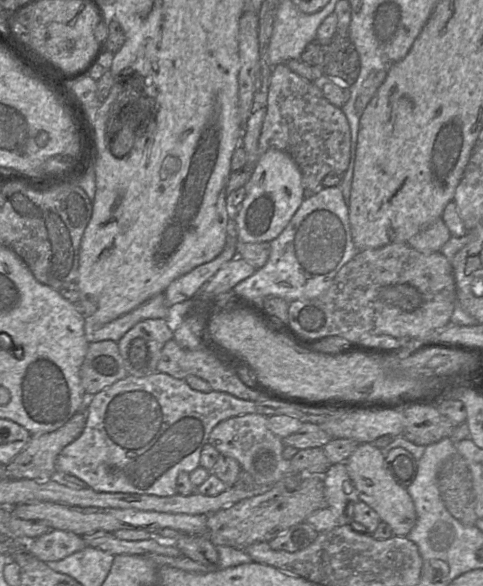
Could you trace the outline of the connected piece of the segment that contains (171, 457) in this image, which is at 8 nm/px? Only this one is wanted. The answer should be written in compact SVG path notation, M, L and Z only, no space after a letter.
M165 373L137 377L127 375L111 386L88 397L85 403L86 423L77 439L65 446L56 459L58 478L60 474L72 474L88 487L98 492L121 492L173 496L177 493L176 480L180 472L190 473L199 467L200 454L213 428L228 418L245 414L264 416L287 415L302 423L320 425L336 420L347 413L342 410L306 408L274 400L251 401L218 391L207 393L192 389L184 379L176 379Z

